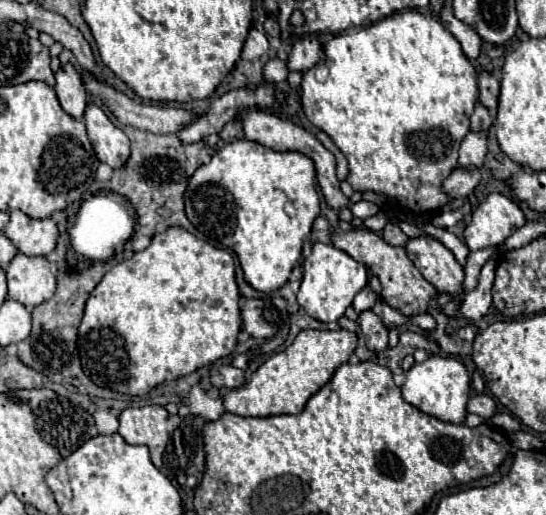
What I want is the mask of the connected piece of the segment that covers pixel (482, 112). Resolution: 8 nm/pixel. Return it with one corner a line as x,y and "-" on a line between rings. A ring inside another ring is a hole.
476,102
476,106
474,106
474,112
472,112
470,120
472,120
472,126
470,126
472,130
478,130
478,128
486,130
486,128
490,128
490,124
492,124
492,118
490,118
488,108
482,106
482,104
478,104
478,102

